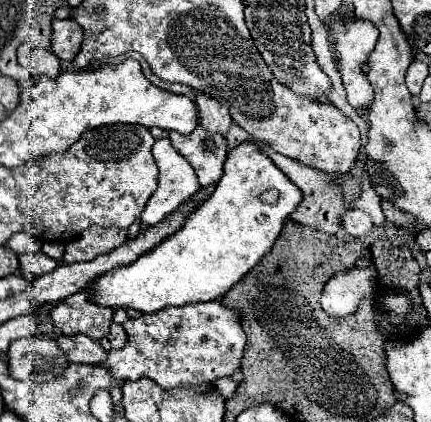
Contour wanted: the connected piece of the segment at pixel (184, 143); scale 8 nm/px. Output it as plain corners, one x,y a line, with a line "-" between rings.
198,124
188,136
170,132
170,142
196,170
202,188
212,188
222,178
222,166
228,156
226,138
222,134
212,134

